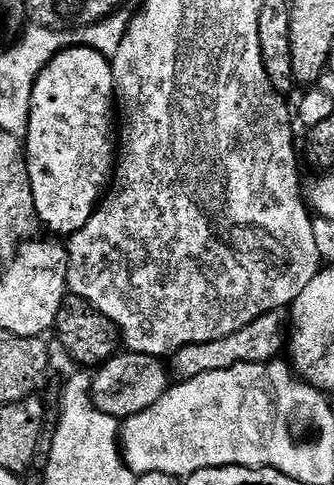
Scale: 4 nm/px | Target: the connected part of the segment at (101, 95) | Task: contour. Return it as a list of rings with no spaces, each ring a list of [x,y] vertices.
[[[69,46],[38,76],[32,93],[26,157],[33,189],[34,208],[39,221],[56,234],[71,236],[80,231],[96,213],[114,174],[114,99],[116,81],[112,63],[91,46]]]

